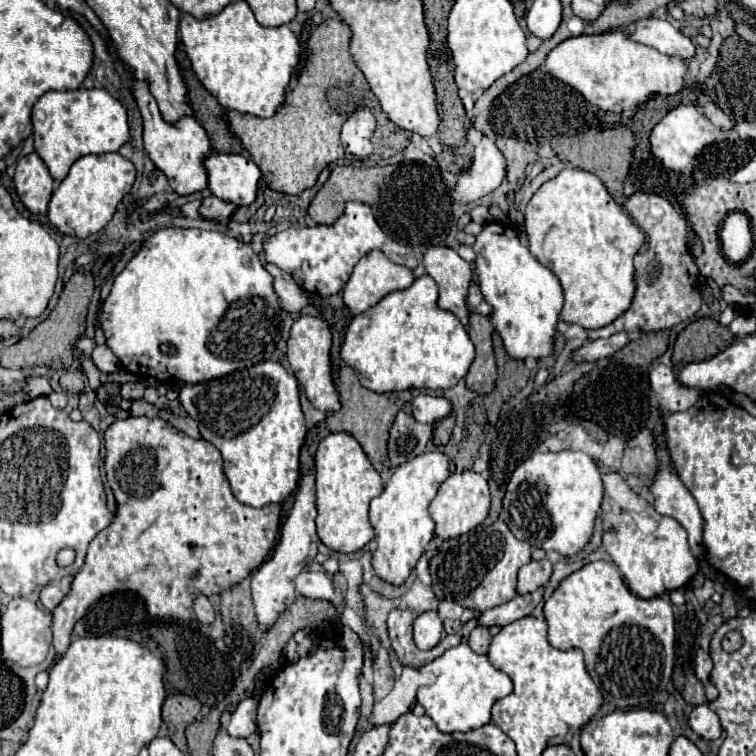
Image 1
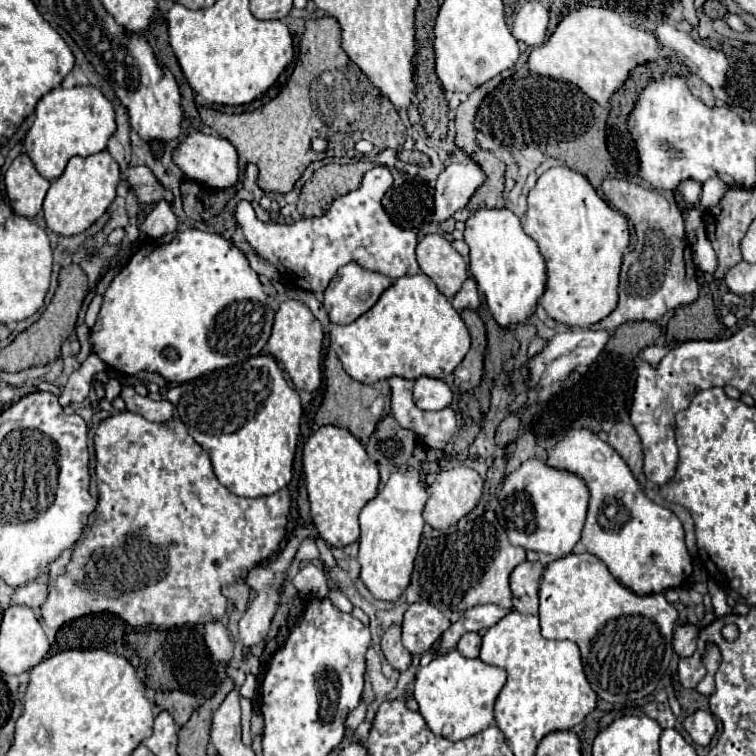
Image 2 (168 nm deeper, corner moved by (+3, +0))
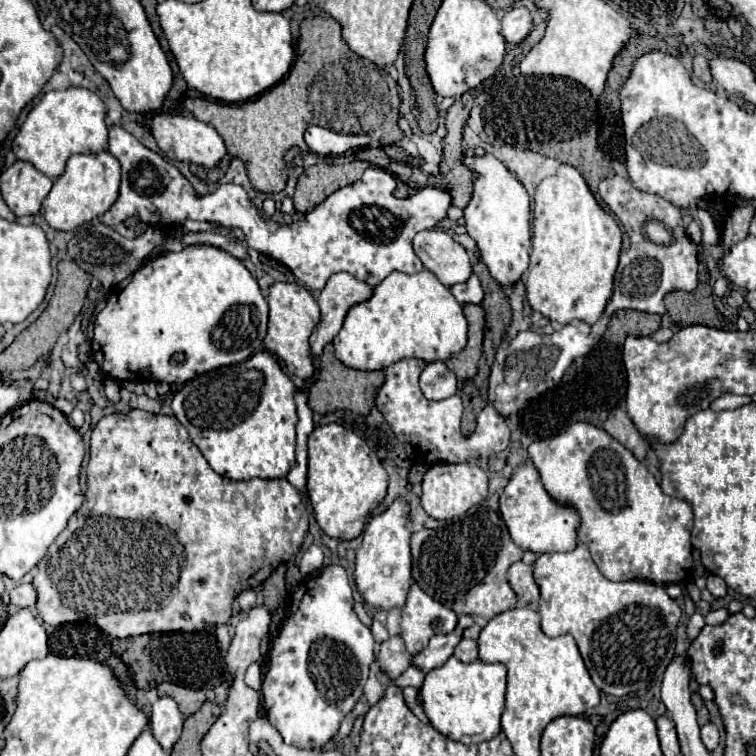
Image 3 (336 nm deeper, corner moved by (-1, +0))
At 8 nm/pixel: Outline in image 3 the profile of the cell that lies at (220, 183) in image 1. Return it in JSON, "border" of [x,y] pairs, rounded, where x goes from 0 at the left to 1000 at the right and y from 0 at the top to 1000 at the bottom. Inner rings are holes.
{"border":[[[206,148],[193,159],[193,167],[198,172],[198,177],[204,180],[206,190],[212,193],[212,198],[225,209],[225,212],[243,212],[243,214],[257,214],[257,217],[267,217],[267,220],[286,220],[294,206],[299,204],[299,193],[291,183],[291,177],[259,159],[257,153],[238,153],[238,151],[225,151],[225,148]]]}

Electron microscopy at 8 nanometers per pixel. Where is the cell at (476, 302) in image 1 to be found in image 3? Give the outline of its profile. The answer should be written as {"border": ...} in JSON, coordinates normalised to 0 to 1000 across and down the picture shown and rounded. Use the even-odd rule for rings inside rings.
{"border":[[[624,362],[616,373],[611,376],[601,376],[595,381],[595,386],[601,389],[601,394],[608,399],[608,402],[635,402],[638,399],[638,392],[640,392],[640,384],[635,378],[635,370],[630,362]]]}

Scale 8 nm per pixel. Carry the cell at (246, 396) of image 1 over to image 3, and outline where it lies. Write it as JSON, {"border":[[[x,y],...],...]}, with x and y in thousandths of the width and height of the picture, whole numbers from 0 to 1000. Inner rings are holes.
{"border":[[[341,466],[317,481],[296,484],[246,505],[243,513],[230,521],[228,542],[280,622],[291,630],[304,635],[376,632],[392,611],[389,590],[394,548],[389,532],[389,505],[373,492],[368,476],[357,466]]]}

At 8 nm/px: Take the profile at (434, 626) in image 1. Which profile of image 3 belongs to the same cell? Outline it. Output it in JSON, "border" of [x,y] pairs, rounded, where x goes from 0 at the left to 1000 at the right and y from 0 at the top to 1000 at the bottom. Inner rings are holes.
{"border":[[[545,770],[529,823],[529,841],[534,844],[542,865],[561,860],[571,841],[595,839],[603,825],[606,815],[601,812],[601,807],[585,802],[582,796],[569,791],[550,770]]]}

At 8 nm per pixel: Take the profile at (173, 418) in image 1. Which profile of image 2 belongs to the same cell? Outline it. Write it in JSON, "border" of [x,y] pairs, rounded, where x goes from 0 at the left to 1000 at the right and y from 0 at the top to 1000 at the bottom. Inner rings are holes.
{"border":[[[175,511],[161,513],[159,524],[167,532],[167,540],[172,545],[180,545],[180,548],[190,550],[198,558],[225,558],[228,556],[228,534],[222,529],[204,532],[198,526],[188,526],[177,519]]]}

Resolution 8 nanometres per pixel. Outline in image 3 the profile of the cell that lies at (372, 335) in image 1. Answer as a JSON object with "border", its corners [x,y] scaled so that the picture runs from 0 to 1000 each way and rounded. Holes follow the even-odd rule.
{"border":[[[569,357],[548,362],[519,360],[500,378],[492,392],[468,402],[444,442],[439,458],[444,474],[474,489],[505,489],[529,474],[561,474],[563,479],[593,476],[616,458],[619,429],[611,405]]]}

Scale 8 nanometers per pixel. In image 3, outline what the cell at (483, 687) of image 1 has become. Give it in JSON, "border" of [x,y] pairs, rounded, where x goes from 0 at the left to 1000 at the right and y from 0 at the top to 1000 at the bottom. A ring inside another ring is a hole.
{"border":[[[601,868],[593,876],[563,892],[556,913],[558,934],[571,960],[587,974],[611,984],[651,979],[661,968],[661,947],[667,942],[669,884],[664,878],[640,878],[635,873],[614,878]]]}

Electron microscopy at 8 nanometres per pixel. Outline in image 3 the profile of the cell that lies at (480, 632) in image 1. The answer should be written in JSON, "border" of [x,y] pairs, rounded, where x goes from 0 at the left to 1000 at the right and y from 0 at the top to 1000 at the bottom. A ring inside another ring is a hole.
{"border":[[[608,847],[606,854],[601,857],[601,868],[608,873],[608,876],[627,876],[632,873],[632,854],[627,847]]]}

